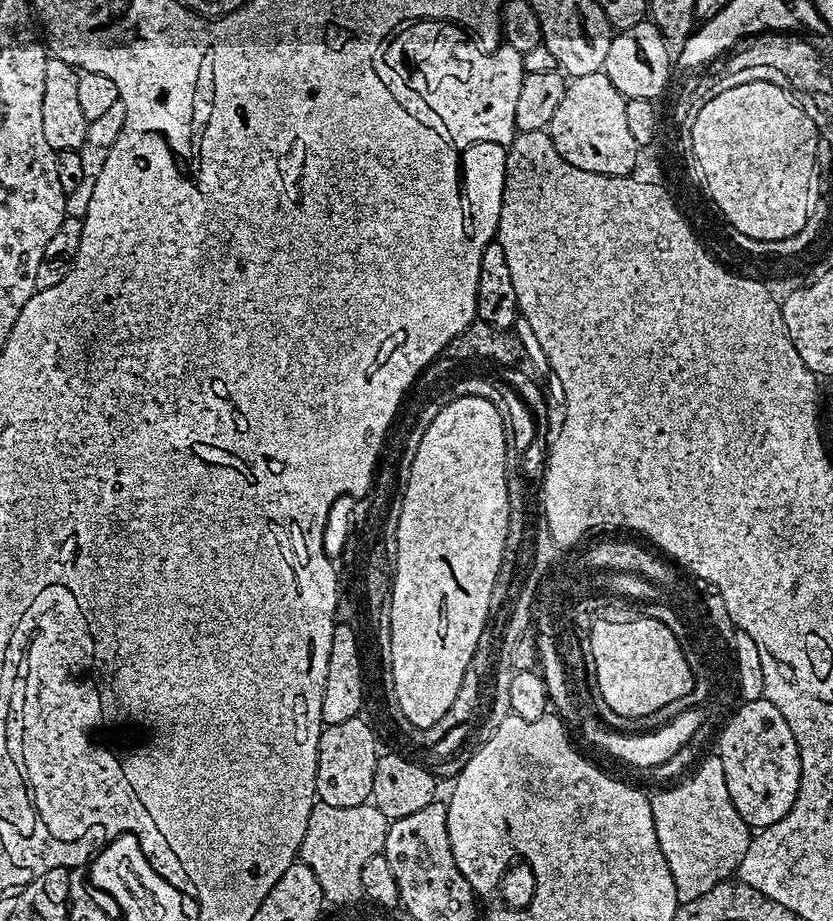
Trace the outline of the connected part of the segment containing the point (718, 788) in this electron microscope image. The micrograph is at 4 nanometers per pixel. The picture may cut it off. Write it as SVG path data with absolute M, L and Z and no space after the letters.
M712 754L709 760L702 761L700 769L685 784L653 795L651 801L658 846L662 846L662 854L670 866L679 903L700 898L718 883L737 875L753 833L742 814L734 810L734 802L730 802L719 755Z

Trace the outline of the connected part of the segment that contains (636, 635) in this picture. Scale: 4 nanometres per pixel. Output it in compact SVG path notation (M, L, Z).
M655 618L633 623L598 622L595 629L587 633L587 638L590 650L596 655L596 684L614 714L636 718L636 712L652 712L652 708L660 708L660 704L672 706L676 700L683 700L690 694L693 684L690 668L684 668L682 650L676 648L676 637L664 622L656 622Z

